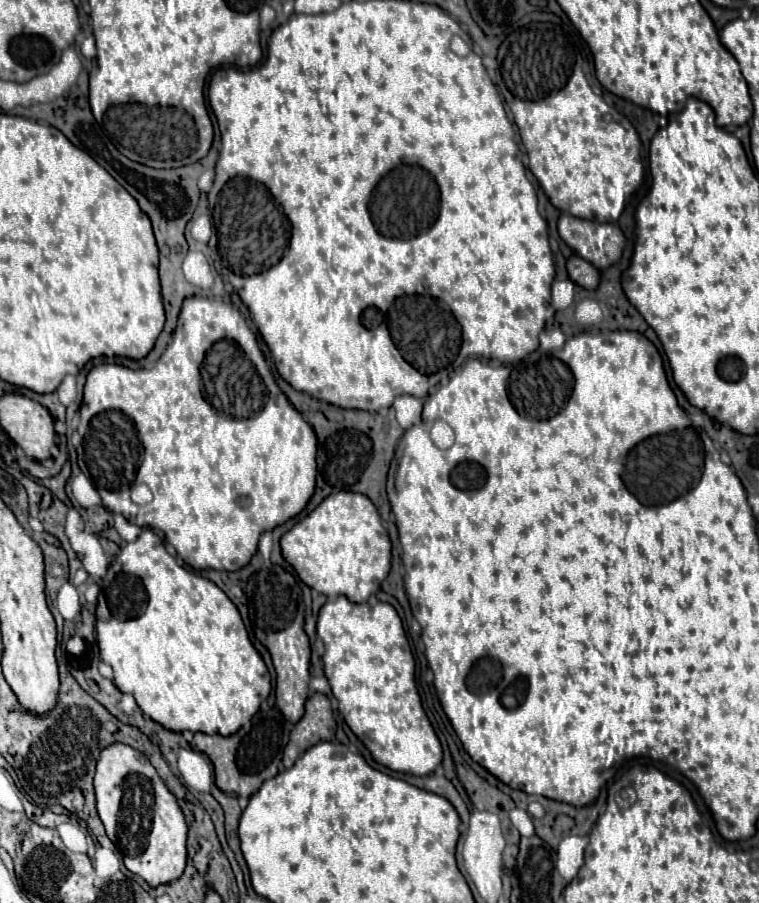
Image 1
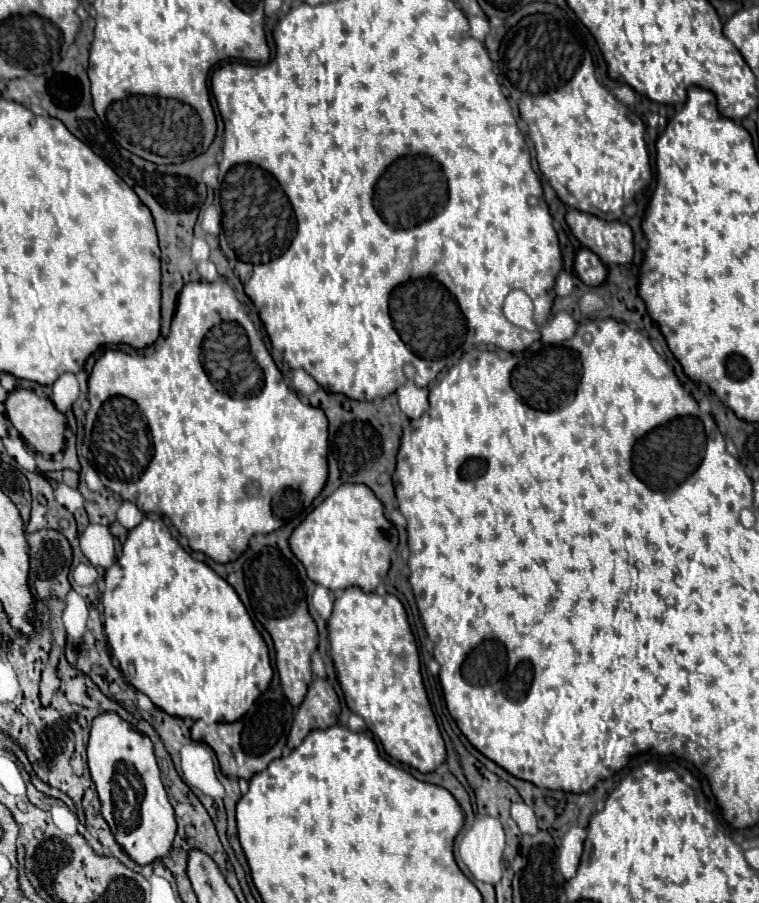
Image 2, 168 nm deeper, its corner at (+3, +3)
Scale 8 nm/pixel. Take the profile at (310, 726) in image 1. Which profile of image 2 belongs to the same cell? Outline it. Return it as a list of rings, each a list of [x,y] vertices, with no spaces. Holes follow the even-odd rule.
[[[314,678],[304,702],[300,704],[300,710],[294,716],[288,746],[298,748],[310,730],[336,726],[338,714],[340,714],[338,694],[324,678]]]

